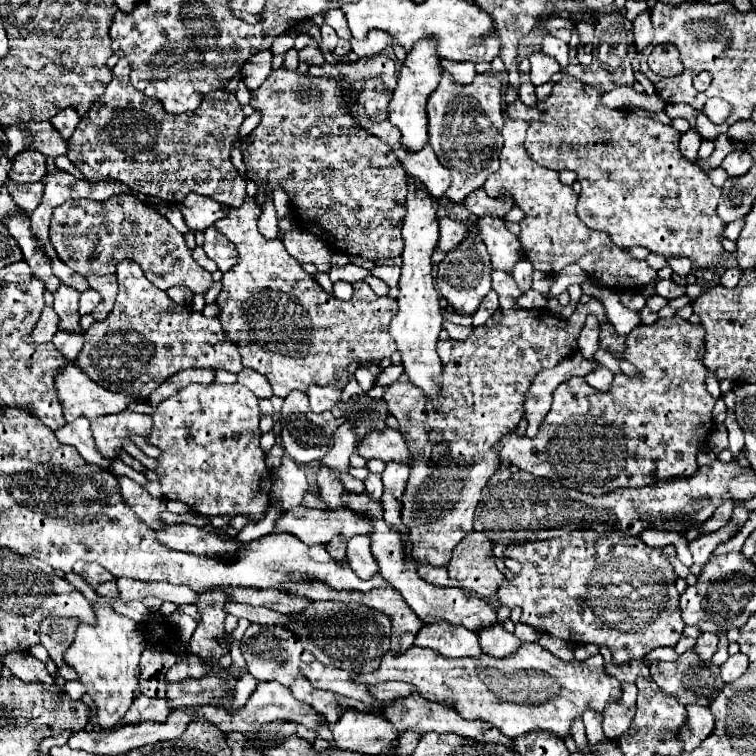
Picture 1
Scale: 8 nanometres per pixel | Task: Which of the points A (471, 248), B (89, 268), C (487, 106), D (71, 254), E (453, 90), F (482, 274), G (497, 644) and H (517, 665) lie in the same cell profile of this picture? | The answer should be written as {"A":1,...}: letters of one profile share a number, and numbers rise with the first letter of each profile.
{"A":1,"B":2,"C":3,"D":2,"E":3,"F":1,"G":4,"H":5}

